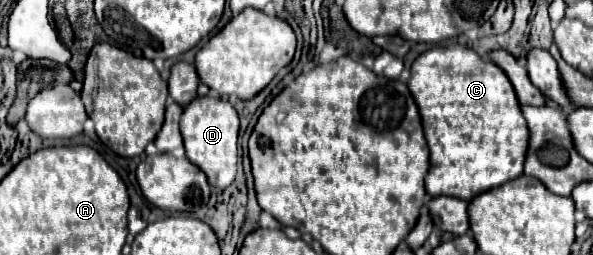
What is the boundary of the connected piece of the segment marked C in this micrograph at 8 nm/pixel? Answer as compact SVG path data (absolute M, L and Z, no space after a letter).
M436 46L412 64L408 88L420 108L430 148L426 192L472 200L478 194L522 176L528 126L522 118L514 86L492 60L482 60L466 46Z

